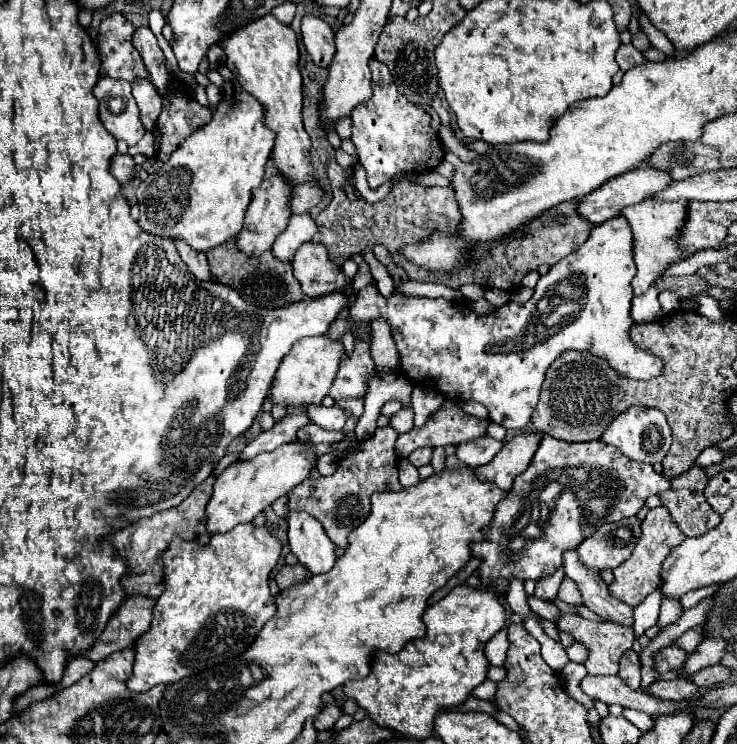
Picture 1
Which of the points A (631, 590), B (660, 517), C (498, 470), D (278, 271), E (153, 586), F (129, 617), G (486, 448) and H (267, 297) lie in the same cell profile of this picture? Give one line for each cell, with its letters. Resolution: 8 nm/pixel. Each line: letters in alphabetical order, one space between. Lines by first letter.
A B
C
D H
E
F
G

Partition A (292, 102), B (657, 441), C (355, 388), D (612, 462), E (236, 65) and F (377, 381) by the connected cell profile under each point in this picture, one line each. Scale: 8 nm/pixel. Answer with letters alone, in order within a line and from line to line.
A E
B
C
D
F

